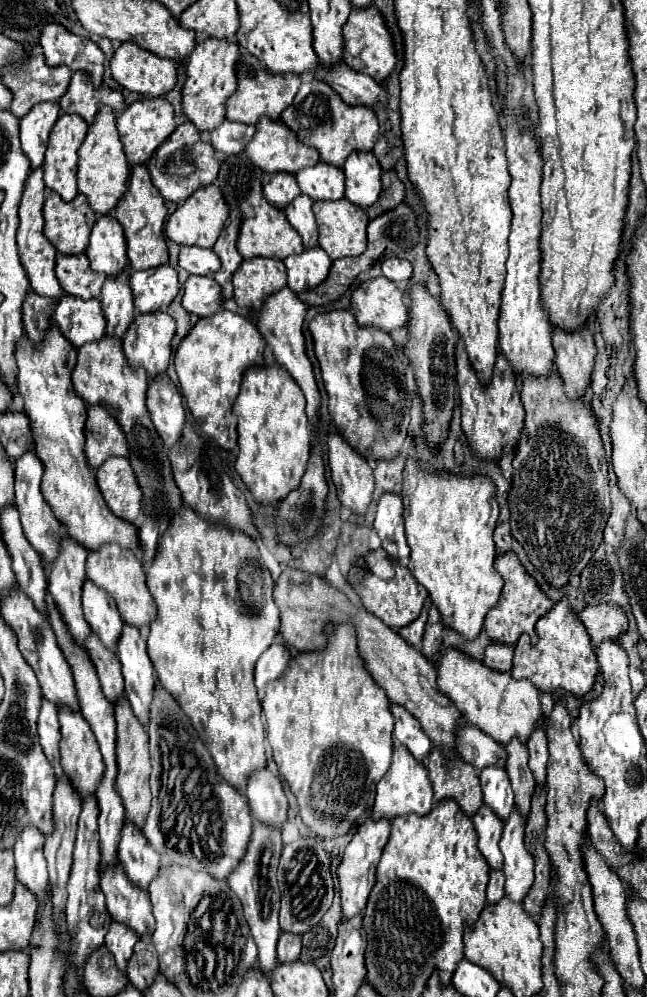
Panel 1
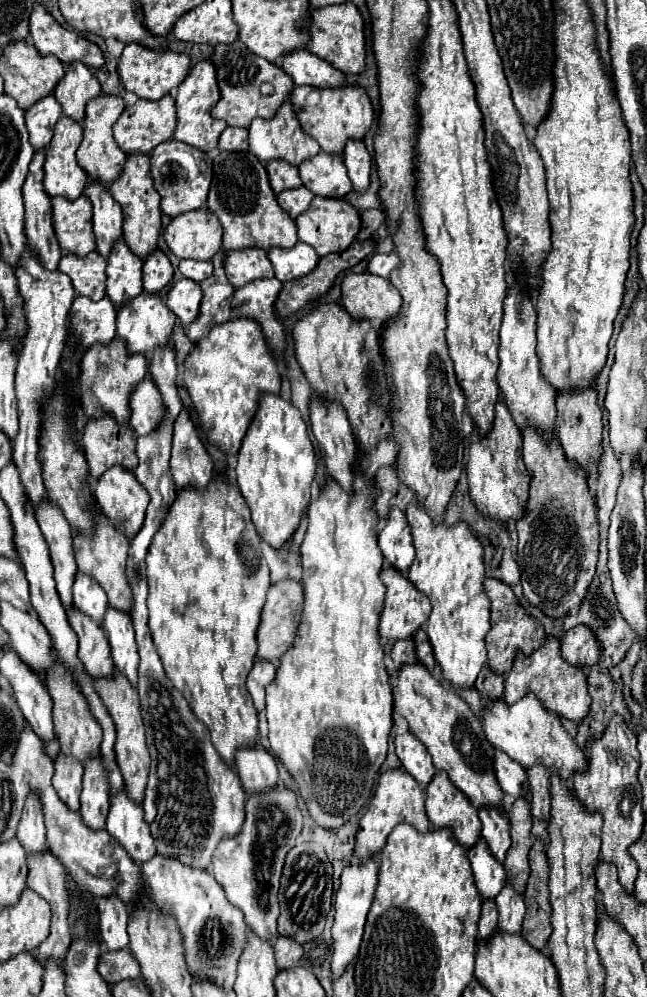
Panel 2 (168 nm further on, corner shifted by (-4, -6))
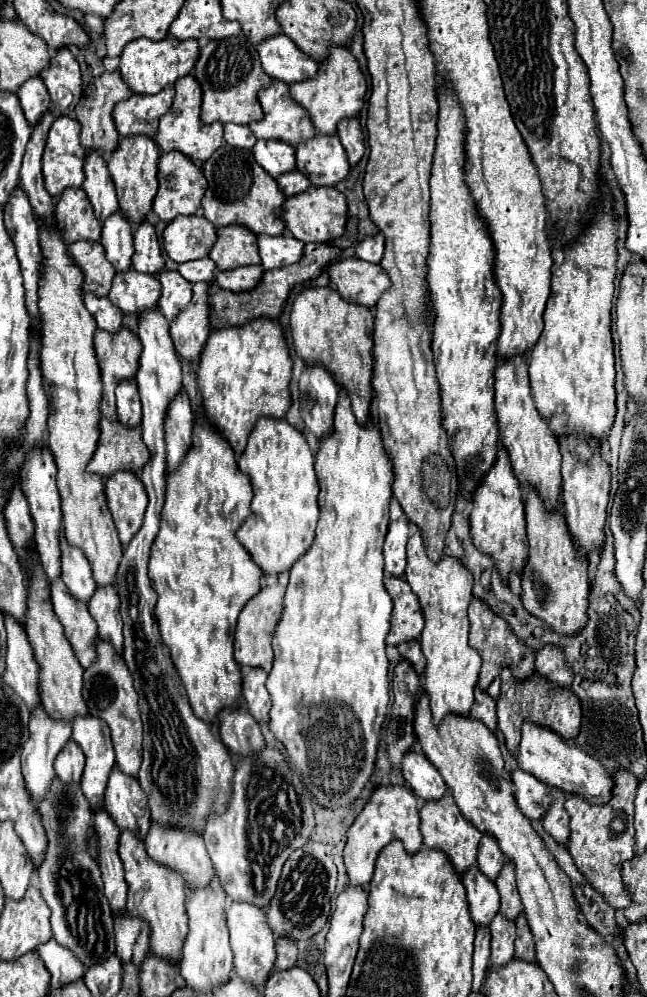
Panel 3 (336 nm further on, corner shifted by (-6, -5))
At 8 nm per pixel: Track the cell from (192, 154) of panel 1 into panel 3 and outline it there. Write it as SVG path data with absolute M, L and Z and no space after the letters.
M162 153L160 155L160 163L158 163L158 193L154 197L152 203L152 211L158 215L160 221L170 223L174 217L178 215L196 215L200 211L200 201L204 197L204 189L206 189L206 181L202 171L188 161L188 157L184 157L182 153Z

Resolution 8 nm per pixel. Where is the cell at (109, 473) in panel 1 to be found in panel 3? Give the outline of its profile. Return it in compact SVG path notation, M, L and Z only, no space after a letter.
M120 471L106 481L106 499L112 519L118 529L118 537L126 547L130 539L140 531L148 497L144 485L136 473Z

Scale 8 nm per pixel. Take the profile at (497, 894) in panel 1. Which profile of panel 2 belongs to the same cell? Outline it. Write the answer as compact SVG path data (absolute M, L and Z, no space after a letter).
M486 900L482 902L482 916L480 916L480 930L478 930L478 938L488 938L496 932L498 928L498 908L494 900Z

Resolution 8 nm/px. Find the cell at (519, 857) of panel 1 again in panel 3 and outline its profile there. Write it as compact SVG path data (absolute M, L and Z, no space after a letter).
M496 915L490 923L492 935L492 955L490 955L490 969L504 967L510 963L514 955L514 939L516 939L516 925L506 917Z

